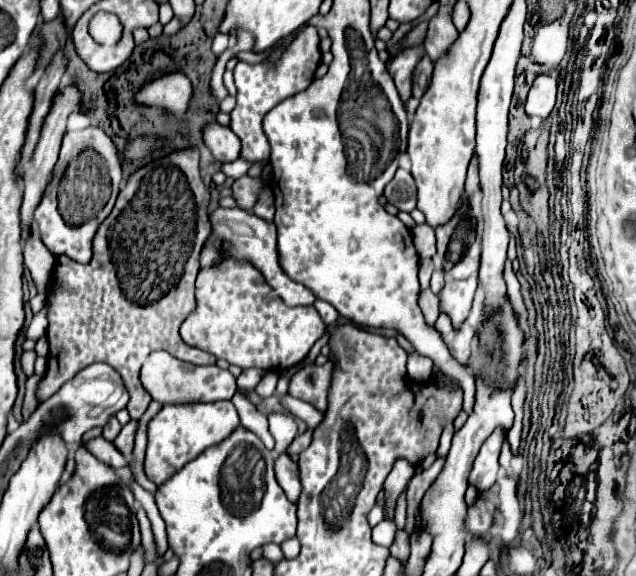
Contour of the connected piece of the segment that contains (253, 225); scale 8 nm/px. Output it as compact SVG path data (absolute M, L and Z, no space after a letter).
M219 208L211 214L211 224L213 224L213 232L207 240L207 244L203 246L203 254L201 254L201 268L203 266L211 266L217 260L221 260L225 254L231 258L245 258L251 264L255 264L267 284L275 290L275 294L287 304L287 306L307 306L313 304L317 298L311 294L311 290L307 290L307 286L301 286L299 282L291 280L279 262L279 252L277 252L277 230L273 222L263 222L263 218L249 214L245 210L237 210L237 208Z

